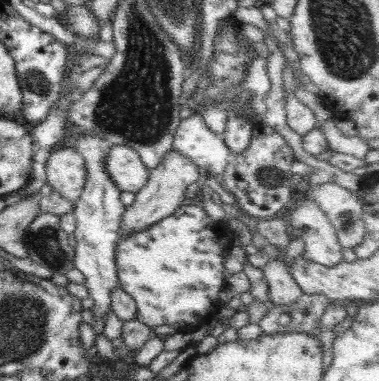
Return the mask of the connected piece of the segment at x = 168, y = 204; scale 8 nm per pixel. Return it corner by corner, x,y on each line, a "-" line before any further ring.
172,149
155,169
150,170
147,183
135,194
134,202
126,207
122,215
123,233
121,239
129,232
137,232
157,223
171,215
181,204
185,203
185,193
191,183
203,179
205,174
188,157

